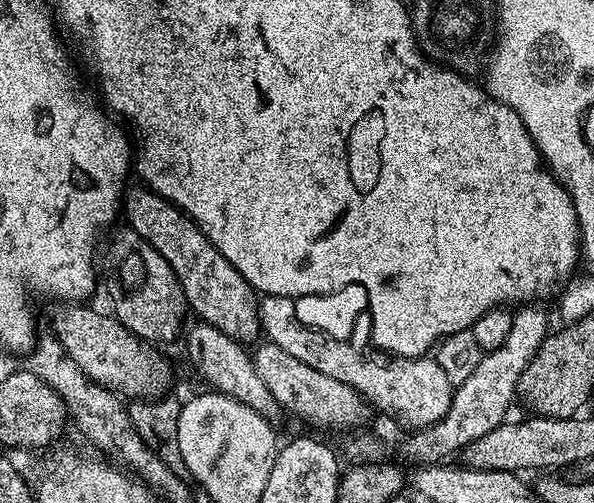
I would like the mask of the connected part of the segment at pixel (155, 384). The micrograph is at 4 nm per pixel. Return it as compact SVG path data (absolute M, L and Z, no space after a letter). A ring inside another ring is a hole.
M68 302L52 316L52 328L60 345L84 374L121 398L159 398L169 391L172 368L155 352L149 341L140 339L111 314L103 316L83 303Z

